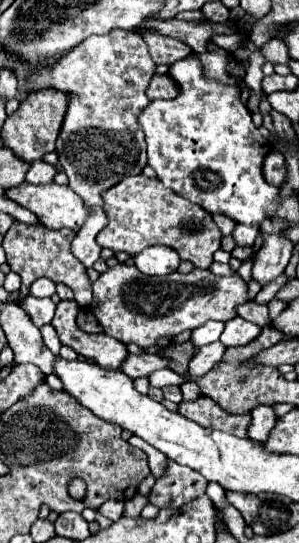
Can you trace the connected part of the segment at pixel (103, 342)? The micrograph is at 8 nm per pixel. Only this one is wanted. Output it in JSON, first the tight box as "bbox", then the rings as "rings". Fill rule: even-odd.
{"bbox":[51,302,129,370],"rings":[[[77,302],[57,304],[51,324],[57,330],[61,344],[73,348],[83,358],[93,358],[103,368],[117,370],[121,366],[121,360],[125,360],[125,356],[129,354],[125,344],[119,340],[113,340],[107,334],[87,334],[79,330],[79,326],[75,324],[77,312],[79,312]]]}

